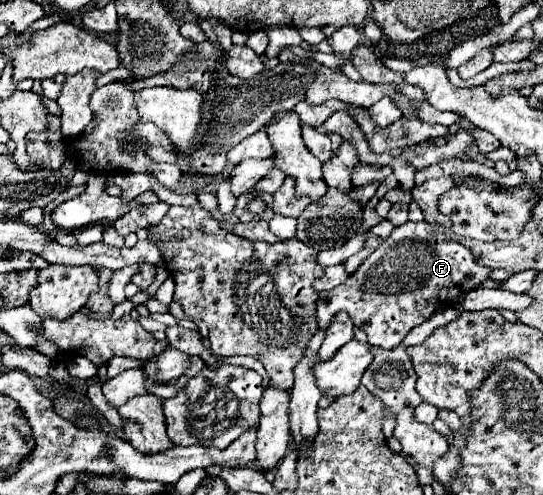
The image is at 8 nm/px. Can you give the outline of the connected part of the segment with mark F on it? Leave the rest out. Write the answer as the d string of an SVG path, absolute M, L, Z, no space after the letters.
M407 221L405 225L399 225L393 229L389 239L385 239L379 249L339 287L321 291L317 299L317 327L327 329L331 319L339 313L345 311L353 319L357 327L361 327L367 337L369 345L381 347L381 349L395 349L401 345L403 337L423 321L427 321L435 311L449 307L451 299L455 295L461 295L469 289L477 289L483 281L489 279L491 269L479 267L477 261L473 259L473 253L463 247L461 243L447 243L447 237L443 233L441 225L429 225L425 221L421 223L411 223Z

